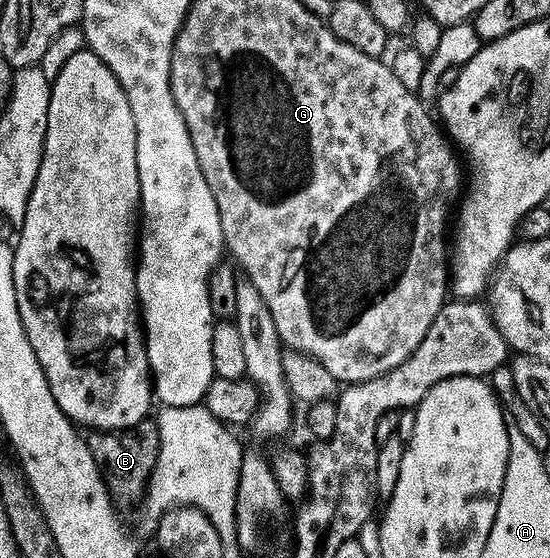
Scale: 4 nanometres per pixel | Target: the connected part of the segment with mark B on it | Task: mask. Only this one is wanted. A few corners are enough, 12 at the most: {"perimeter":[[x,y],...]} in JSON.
{"perimeter":[[156,422],[84,440],[114,500],[138,502],[159,457]]}

